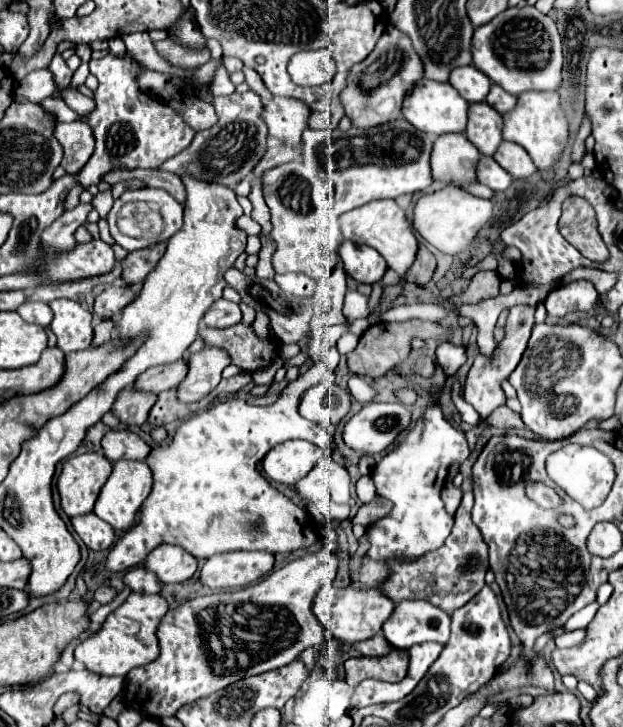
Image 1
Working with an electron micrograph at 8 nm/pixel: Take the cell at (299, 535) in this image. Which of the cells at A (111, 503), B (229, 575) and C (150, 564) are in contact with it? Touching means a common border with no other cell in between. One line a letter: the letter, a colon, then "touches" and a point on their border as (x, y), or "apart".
A: touches (145, 498)
B: touches (241, 550)
C: touches (172, 544)

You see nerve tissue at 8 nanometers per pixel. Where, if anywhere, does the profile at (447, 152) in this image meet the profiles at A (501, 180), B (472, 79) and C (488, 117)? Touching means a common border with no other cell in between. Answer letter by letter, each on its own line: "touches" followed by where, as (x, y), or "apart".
A: touches (475, 168)
B: apart
C: touches (472, 144)

